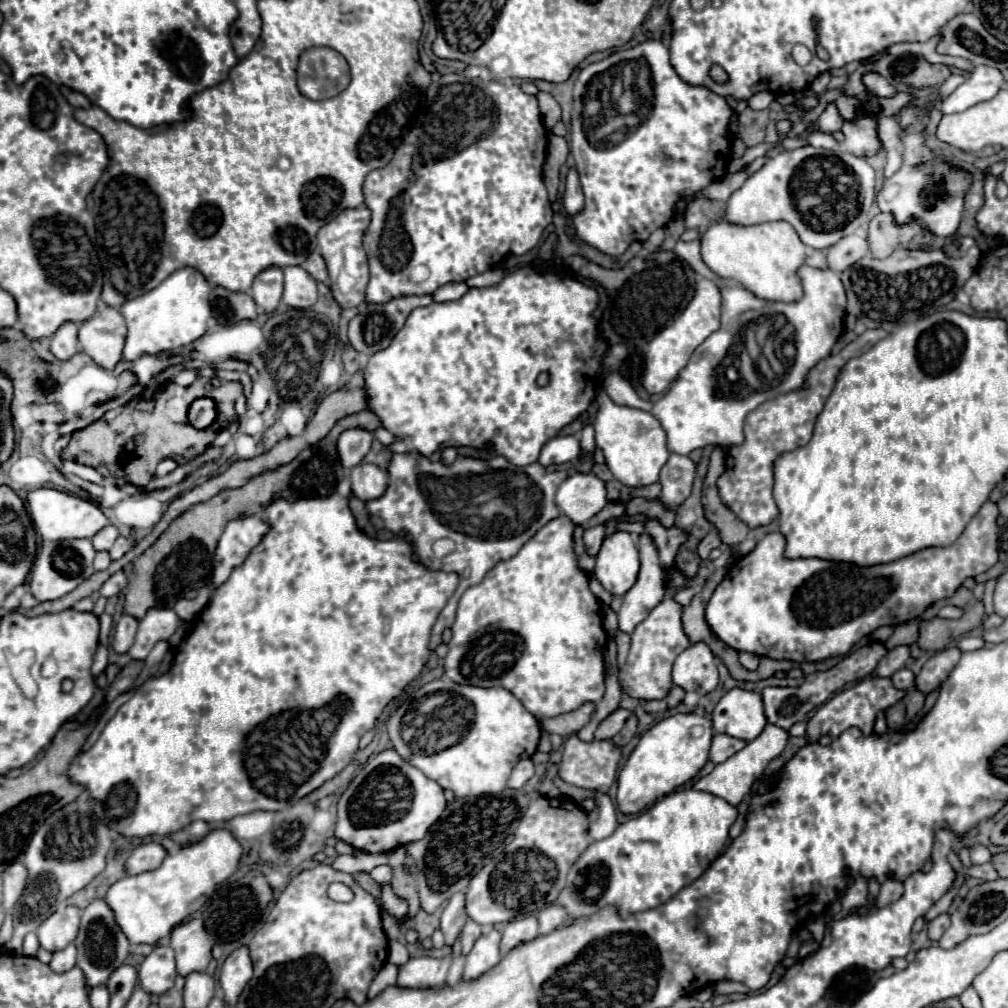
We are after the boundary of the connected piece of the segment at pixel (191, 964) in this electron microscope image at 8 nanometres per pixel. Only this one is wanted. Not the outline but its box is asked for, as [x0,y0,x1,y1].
[169,919,213,977]

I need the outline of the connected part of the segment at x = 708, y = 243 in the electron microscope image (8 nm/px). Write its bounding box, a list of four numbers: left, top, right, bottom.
[701,221,805,301]

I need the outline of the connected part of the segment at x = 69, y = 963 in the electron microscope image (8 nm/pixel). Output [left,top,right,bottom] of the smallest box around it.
[49,945,77,973]

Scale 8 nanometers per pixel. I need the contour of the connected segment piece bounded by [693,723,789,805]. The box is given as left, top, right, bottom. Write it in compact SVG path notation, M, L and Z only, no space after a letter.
M767 723L765 729L761 731L761 735L757 735L751 743L747 743L741 751L737 751L737 753L735 753L733 757L729 757L727 761L715 765L715 769L713 769L709 775L701 777L701 779L693 785L693 789L713 793L713 795L725 799L729 805L739 805L739 803L749 795L753 783L763 775L767 763L769 763L771 759L775 759L775 757L785 749L787 739L789 739L789 735L787 735L785 729Z

